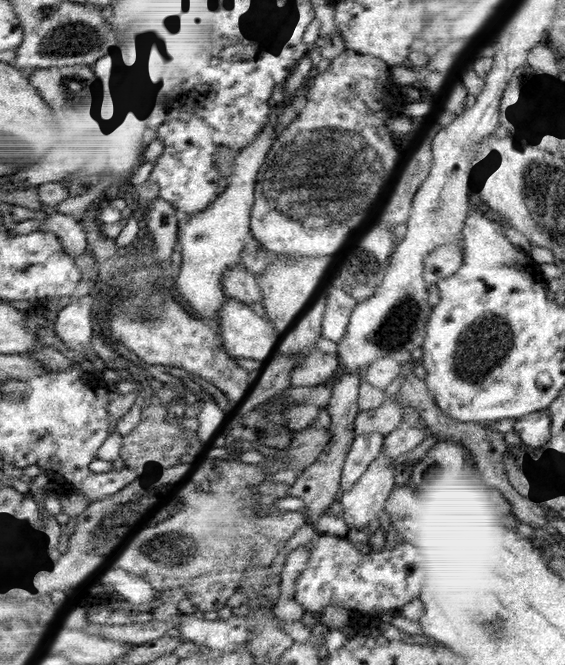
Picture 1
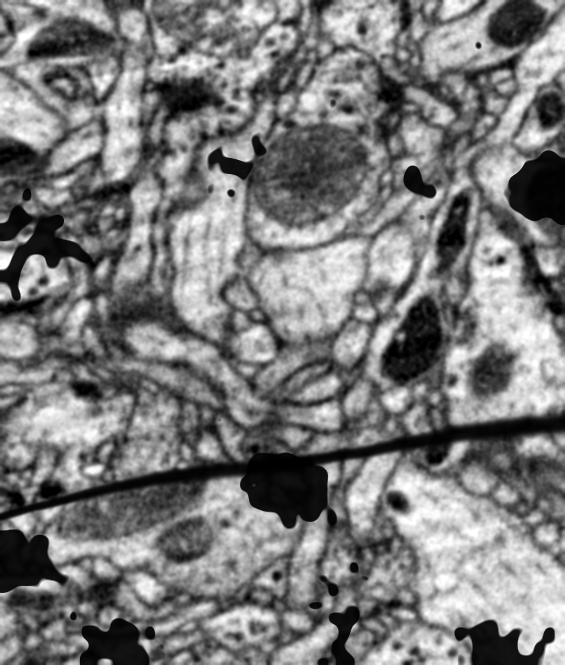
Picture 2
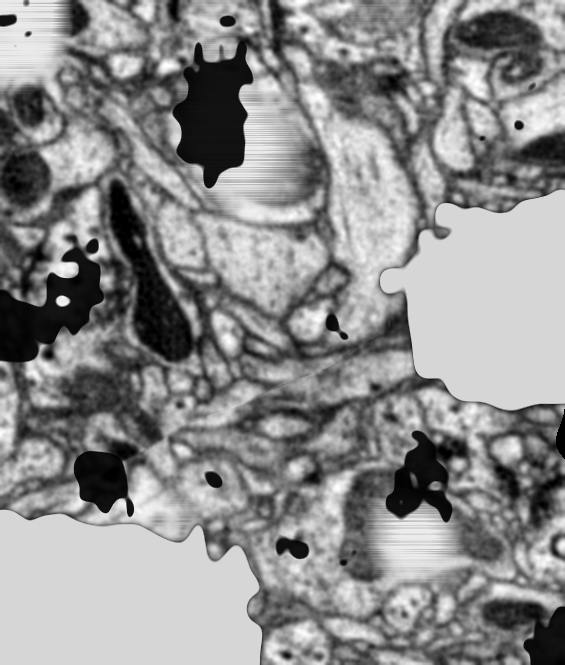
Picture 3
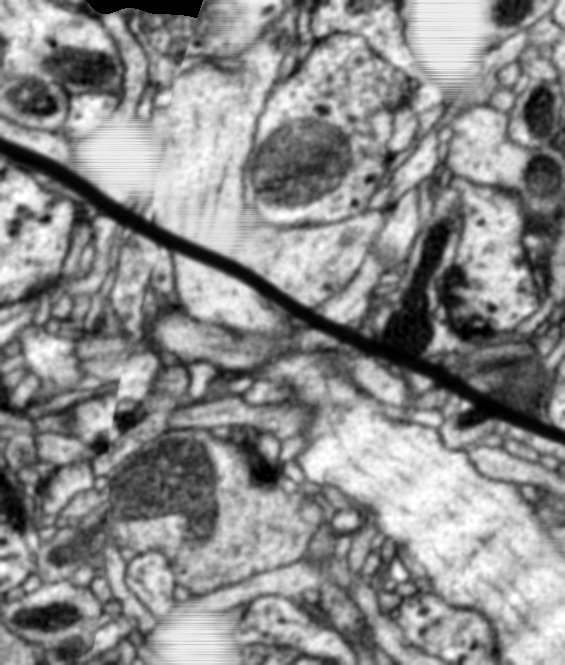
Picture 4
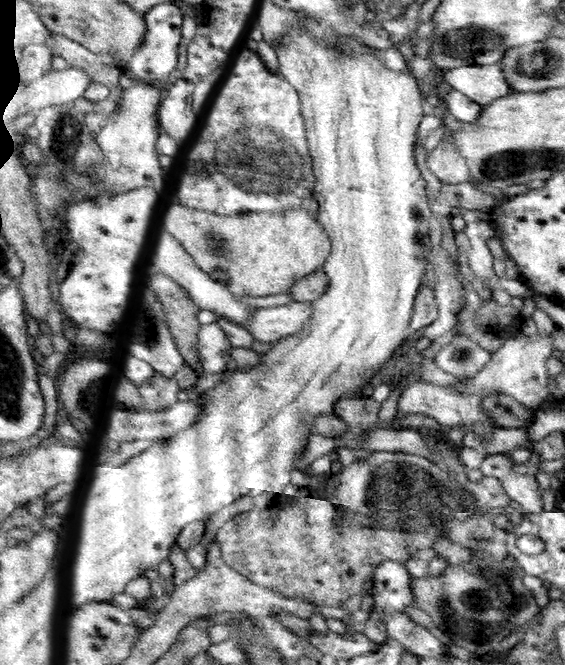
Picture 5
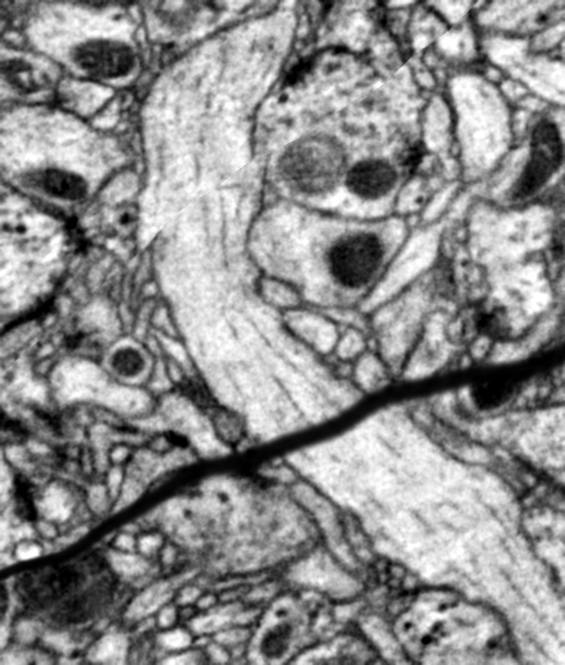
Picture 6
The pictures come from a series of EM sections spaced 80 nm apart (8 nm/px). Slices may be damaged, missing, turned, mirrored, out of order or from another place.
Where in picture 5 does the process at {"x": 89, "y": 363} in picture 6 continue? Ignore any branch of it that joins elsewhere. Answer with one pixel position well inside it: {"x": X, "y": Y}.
{"x": 519, "y": 369}

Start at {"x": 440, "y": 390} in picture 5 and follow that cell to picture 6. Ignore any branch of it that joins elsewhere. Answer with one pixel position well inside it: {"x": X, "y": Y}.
{"x": 178, "y": 415}

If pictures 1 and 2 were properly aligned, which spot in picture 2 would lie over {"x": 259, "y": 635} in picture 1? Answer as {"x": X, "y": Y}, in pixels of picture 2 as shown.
{"x": 265, "y": 629}

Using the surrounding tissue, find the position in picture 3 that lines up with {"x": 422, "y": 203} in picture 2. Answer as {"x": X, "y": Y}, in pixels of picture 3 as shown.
{"x": 153, "y": 188}

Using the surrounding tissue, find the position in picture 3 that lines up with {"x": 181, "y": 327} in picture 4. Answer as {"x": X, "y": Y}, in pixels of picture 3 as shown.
{"x": 383, "y": 363}

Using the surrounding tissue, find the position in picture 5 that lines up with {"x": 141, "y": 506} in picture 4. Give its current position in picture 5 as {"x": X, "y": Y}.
{"x": 403, "y": 524}

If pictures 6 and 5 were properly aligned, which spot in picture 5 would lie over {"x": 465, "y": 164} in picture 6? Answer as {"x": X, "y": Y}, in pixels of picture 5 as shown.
{"x": 155, "y": 168}

